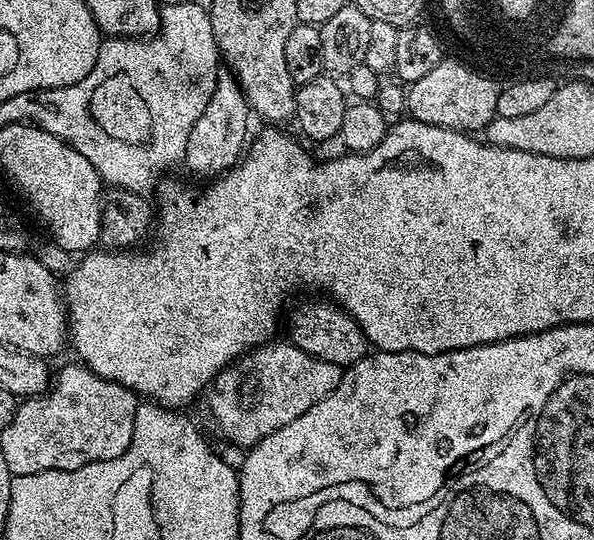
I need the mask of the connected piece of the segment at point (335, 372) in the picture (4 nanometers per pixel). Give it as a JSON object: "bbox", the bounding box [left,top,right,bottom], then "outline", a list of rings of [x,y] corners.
{"bbox":[205,340,343,448],"outline":[[[289,340],[271,341],[265,346],[259,346],[257,350],[251,350],[249,354],[230,363],[225,369],[215,376],[205,391],[206,410],[210,413],[210,422],[226,437],[227,443],[249,448],[256,445],[264,436],[284,428],[284,424],[292,424],[296,416],[304,416],[312,404],[320,404],[324,396],[328,396],[340,384],[343,367],[336,364],[328,364],[328,360],[320,360],[300,348],[296,348]]]}

